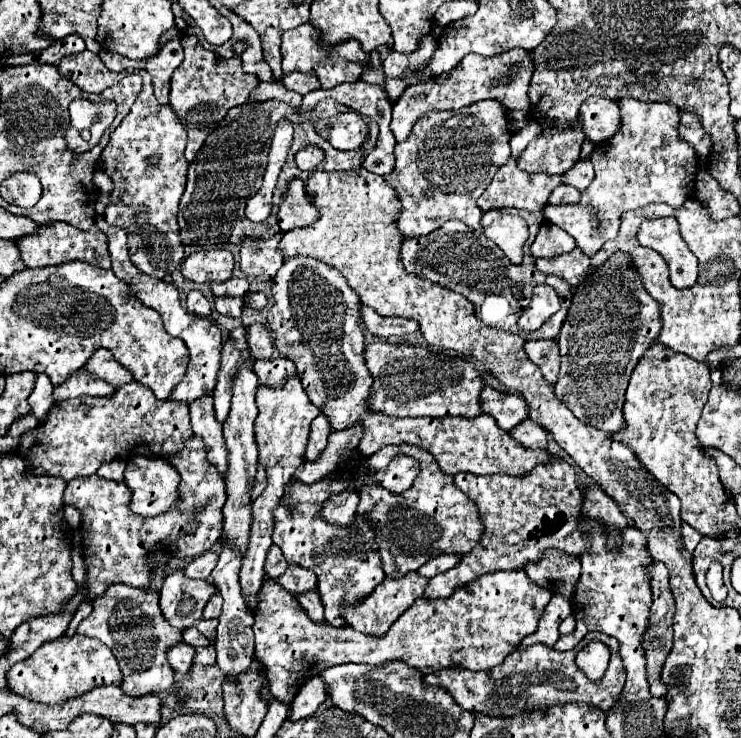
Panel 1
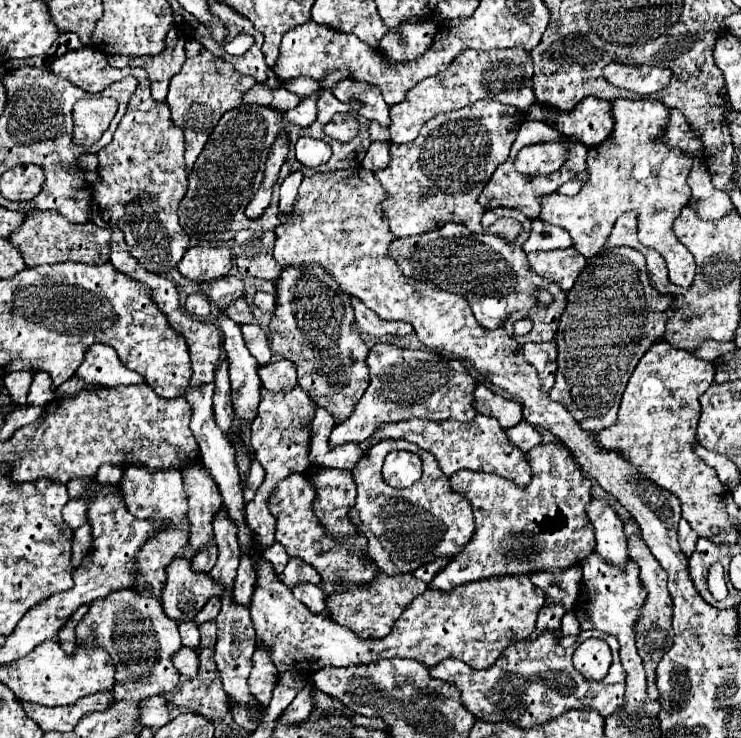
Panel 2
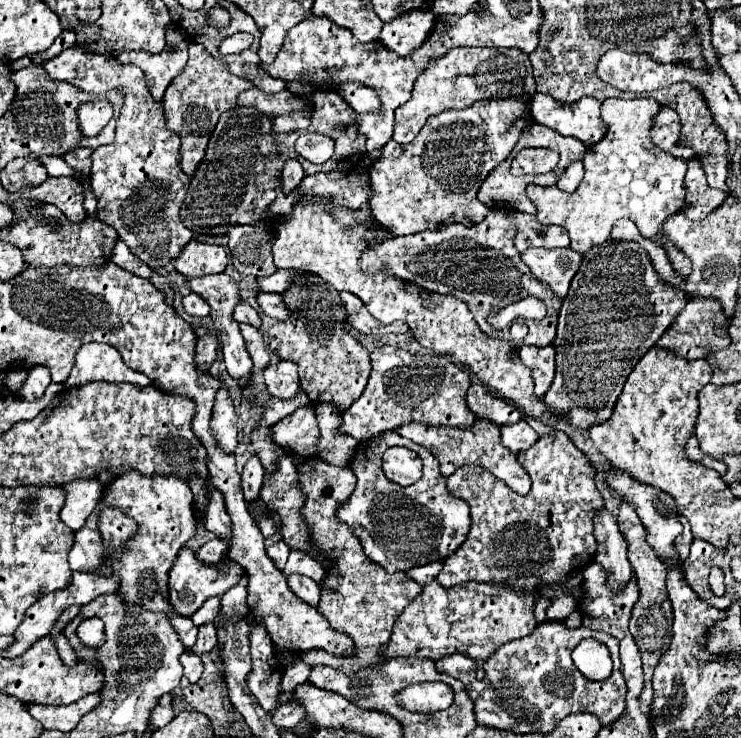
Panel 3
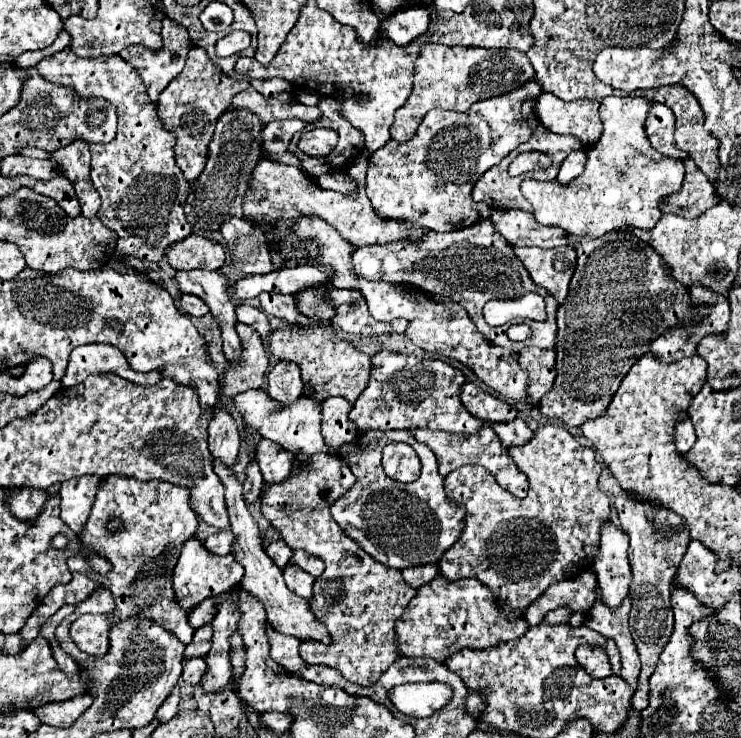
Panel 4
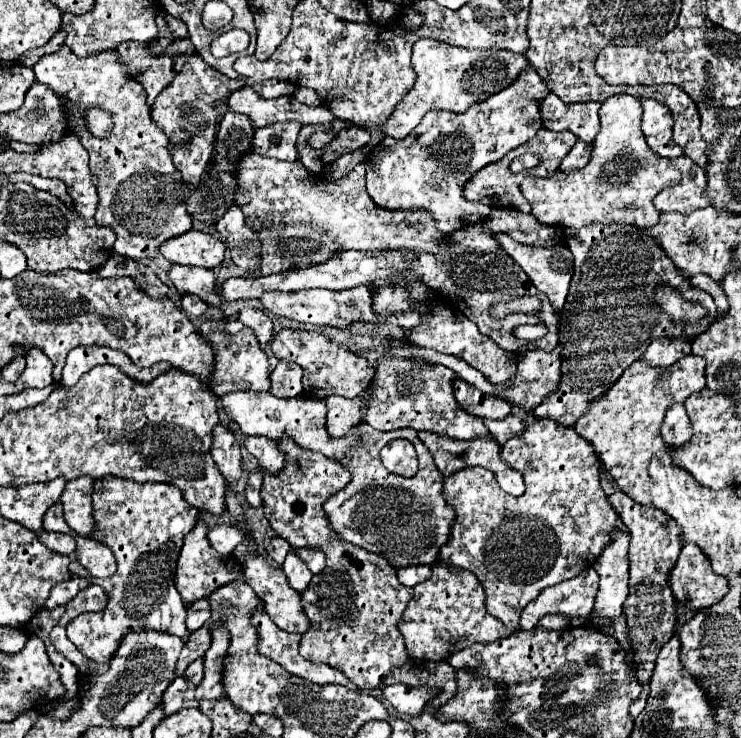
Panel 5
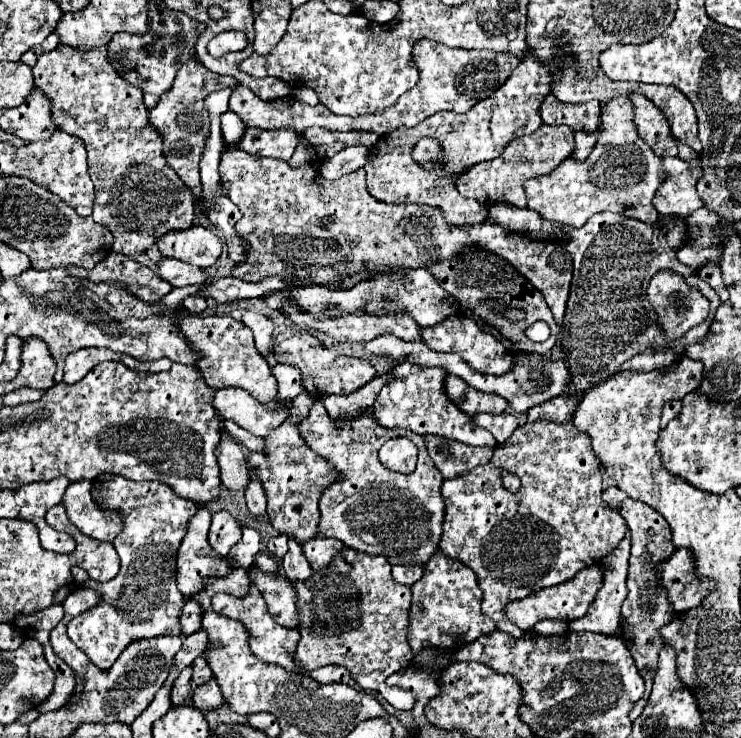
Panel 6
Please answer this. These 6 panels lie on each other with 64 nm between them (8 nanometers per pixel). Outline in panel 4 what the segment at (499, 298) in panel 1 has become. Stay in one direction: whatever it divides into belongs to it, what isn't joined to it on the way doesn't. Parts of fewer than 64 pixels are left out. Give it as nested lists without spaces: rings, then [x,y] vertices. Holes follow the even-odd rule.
[[[490,220],[476,222],[468,228],[452,230],[452,232],[428,232],[422,242],[394,242],[394,244],[382,244],[382,246],[366,246],[366,248],[356,248],[352,254],[352,268],[356,276],[362,280],[384,280],[384,282],[406,282],[412,286],[418,286],[430,294],[438,296],[448,296],[456,300],[472,322],[478,322],[478,330],[496,346],[502,346],[512,352],[520,352],[522,346],[512,342],[506,336],[506,330],[510,324],[504,326],[490,326],[484,322],[482,308],[484,300],[492,298],[508,298],[510,290],[506,290],[508,278],[512,276],[512,284],[522,284],[522,294],[524,292],[536,292],[542,294],[546,300],[546,320],[542,322],[542,348],[554,348],[556,344],[556,310],[558,304],[556,300],[542,290],[540,286],[534,286],[532,278],[520,264],[520,260],[514,256],[510,244],[492,228]],[[506,254],[506,256],[500,256]],[[510,272],[510,274],[508,274]]]

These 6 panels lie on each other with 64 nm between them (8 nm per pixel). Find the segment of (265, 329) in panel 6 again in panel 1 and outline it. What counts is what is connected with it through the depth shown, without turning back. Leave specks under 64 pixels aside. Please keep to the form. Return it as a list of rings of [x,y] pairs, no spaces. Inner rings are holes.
[[[214,298],[216,300],[216,310],[224,316],[230,318],[242,318],[242,310],[244,310],[244,298]]]

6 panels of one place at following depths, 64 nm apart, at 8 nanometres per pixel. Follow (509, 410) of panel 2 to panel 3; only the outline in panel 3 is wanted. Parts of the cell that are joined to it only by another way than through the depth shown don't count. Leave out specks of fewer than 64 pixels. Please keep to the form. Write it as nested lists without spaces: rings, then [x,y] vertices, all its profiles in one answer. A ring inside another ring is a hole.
[[[472,384],[466,396],[468,408],[476,414],[476,418],[484,418],[484,420],[492,420],[494,424],[514,424],[522,418],[520,410],[502,400],[492,396],[490,392],[486,392],[486,388],[482,384]]]

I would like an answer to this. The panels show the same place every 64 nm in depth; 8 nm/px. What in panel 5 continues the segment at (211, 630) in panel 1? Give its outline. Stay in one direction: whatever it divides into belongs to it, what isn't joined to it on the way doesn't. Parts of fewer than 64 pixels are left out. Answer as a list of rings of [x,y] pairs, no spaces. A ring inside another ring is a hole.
[[[200,628],[196,632],[190,634],[190,638],[184,642],[184,648],[180,652],[180,660],[176,662],[176,676],[184,674],[184,668],[188,668],[188,664],[192,664],[196,658],[202,658],[204,652],[208,650],[210,644],[210,632],[208,628]]]

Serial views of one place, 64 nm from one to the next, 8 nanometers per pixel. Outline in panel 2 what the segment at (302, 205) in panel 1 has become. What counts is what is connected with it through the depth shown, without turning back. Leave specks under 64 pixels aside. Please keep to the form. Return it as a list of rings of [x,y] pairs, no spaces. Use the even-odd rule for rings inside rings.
[[[298,170],[298,172],[290,172],[286,178],[284,178],[284,182],[282,182],[282,186],[280,186],[280,214],[278,214],[278,218],[284,222],[286,218],[288,218],[288,214],[292,212],[292,206],[294,206],[294,200],[296,200],[296,196],[298,196],[298,186],[300,186],[300,182],[302,182],[302,178],[304,178],[304,174]]]

